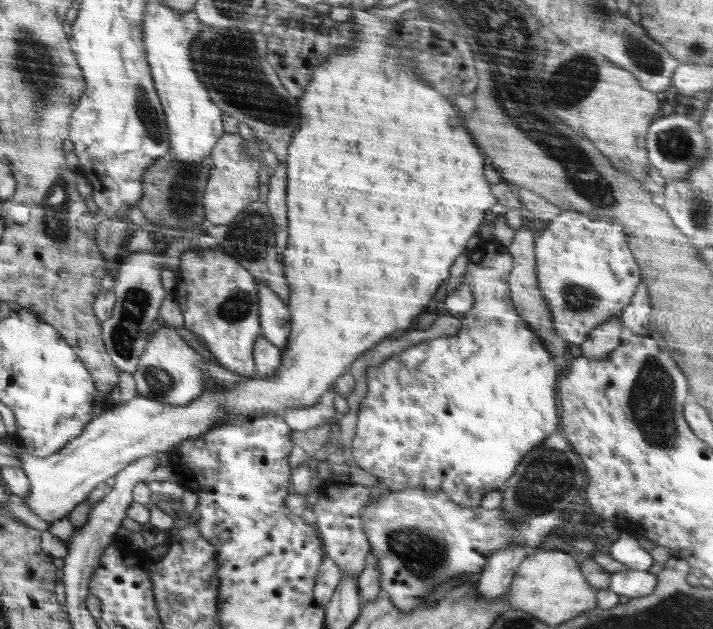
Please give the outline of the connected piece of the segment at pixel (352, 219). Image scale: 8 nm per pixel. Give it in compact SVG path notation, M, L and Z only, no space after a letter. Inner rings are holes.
M356 9L353 11L354 30L349 33L350 42L343 48L343 52L338 55L330 55L324 63L320 63L316 70L312 70L312 77L306 85L306 90L302 96L298 98L300 108L300 124L298 129L294 131L291 138L291 144L288 146L288 154L286 157L286 176L287 176L287 212L288 212L288 248L284 250L283 264L284 276L288 287L290 287L290 297L287 302L291 316L291 330L288 336L287 348L281 351L282 365L276 376L259 378L254 377L248 381L237 383L232 387L225 388L214 395L201 395L188 404L188 406L164 406L160 402L148 400L142 395L136 395L130 401L117 406L109 407L100 417L93 420L80 433L80 436L72 439L60 452L54 453L47 457L35 457L28 453L18 455L23 471L28 477L30 491L29 496L24 498L24 502L28 505L32 513L36 517L46 519L46 522L52 523L69 516L74 507L81 502L87 500L91 491L96 486L108 478L118 474L128 463L140 459L148 454L169 452L178 448L182 441L200 437L202 433L206 433L208 429L212 429L221 420L227 420L229 416L237 416L237 418L245 418L245 420L253 420L259 414L267 414L267 412L281 413L285 408L303 408L304 406L312 406L320 400L320 397L333 387L335 381L348 372L349 367L354 360L361 356L363 352L369 350L380 340L384 340L386 336L395 336L410 328L412 324L412 316L418 318L422 313L422 308L428 308L428 300L432 298L432 294L438 290L438 286L448 278L448 268L454 264L454 260L464 252L466 242L476 234L476 230L480 228L480 224L484 221L486 210L492 208L499 200L490 191L490 183L484 178L484 158L486 156L481 152L475 144L472 135L466 130L463 117L460 118L461 112L454 110L454 106L434 88L428 86L428 82L422 80L422 76L416 78L414 66L410 66L406 60L404 64L400 62L400 70L398 70L398 56L400 52L390 47L390 42L394 40L392 36L396 36L399 21L401 18L385 18L368 13L366 10Z

